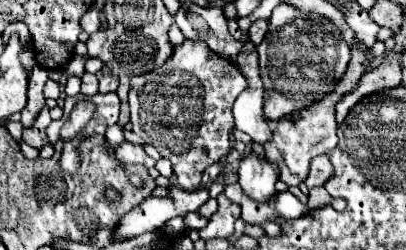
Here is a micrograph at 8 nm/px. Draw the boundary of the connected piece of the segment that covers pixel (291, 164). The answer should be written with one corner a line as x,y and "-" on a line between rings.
357,44
357,48
353,50
353,58
349,62
349,68
345,72
345,76
341,78
341,82
337,84
337,88
327,94
321,102
315,102
311,104
309,108
301,110
301,112
295,112
293,114
293,120
279,120
273,128
273,138
263,146
265,148
265,156
267,156
267,162
276,164
280,170
279,179
287,184
287,186
297,186
301,184
305,178
307,178
307,170
309,170
309,162
319,156
319,154
325,154
329,150
333,150
337,146
337,134
335,134
335,128
337,128
337,122
335,122
335,102
345,94
345,92
351,92
355,86
357,86
357,80
365,74
365,70
369,68
369,58
363,54
367,50
365,44

